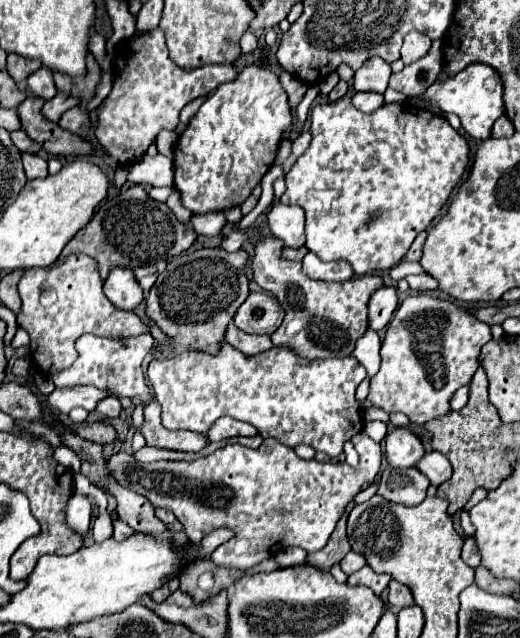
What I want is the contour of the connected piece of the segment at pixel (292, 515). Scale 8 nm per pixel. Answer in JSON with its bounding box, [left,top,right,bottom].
[106,432,382,570]

